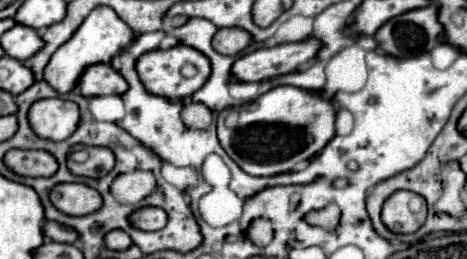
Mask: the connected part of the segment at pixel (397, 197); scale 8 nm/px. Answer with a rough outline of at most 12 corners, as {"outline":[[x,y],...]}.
{"outline":[[399,190],[381,210],[391,232],[413,234],[427,218],[425,198]]}

